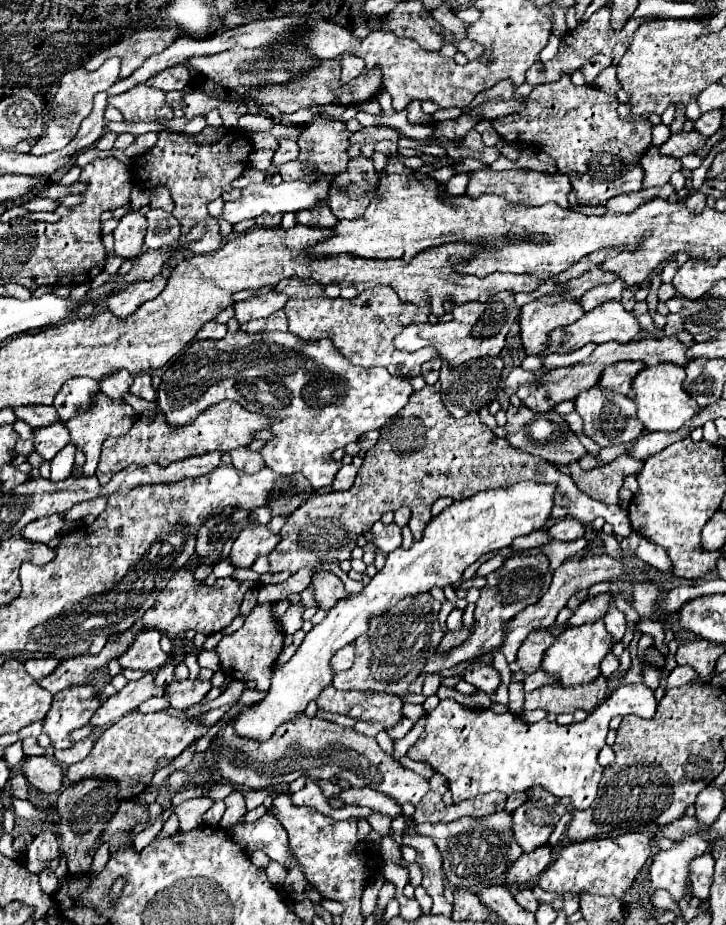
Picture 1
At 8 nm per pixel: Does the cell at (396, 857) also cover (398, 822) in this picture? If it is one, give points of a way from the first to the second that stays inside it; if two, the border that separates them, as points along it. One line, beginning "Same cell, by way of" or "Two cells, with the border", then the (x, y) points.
Two cells, with the border (390, 834), (394, 841), (399, 845), (399, 847), (401, 847)

